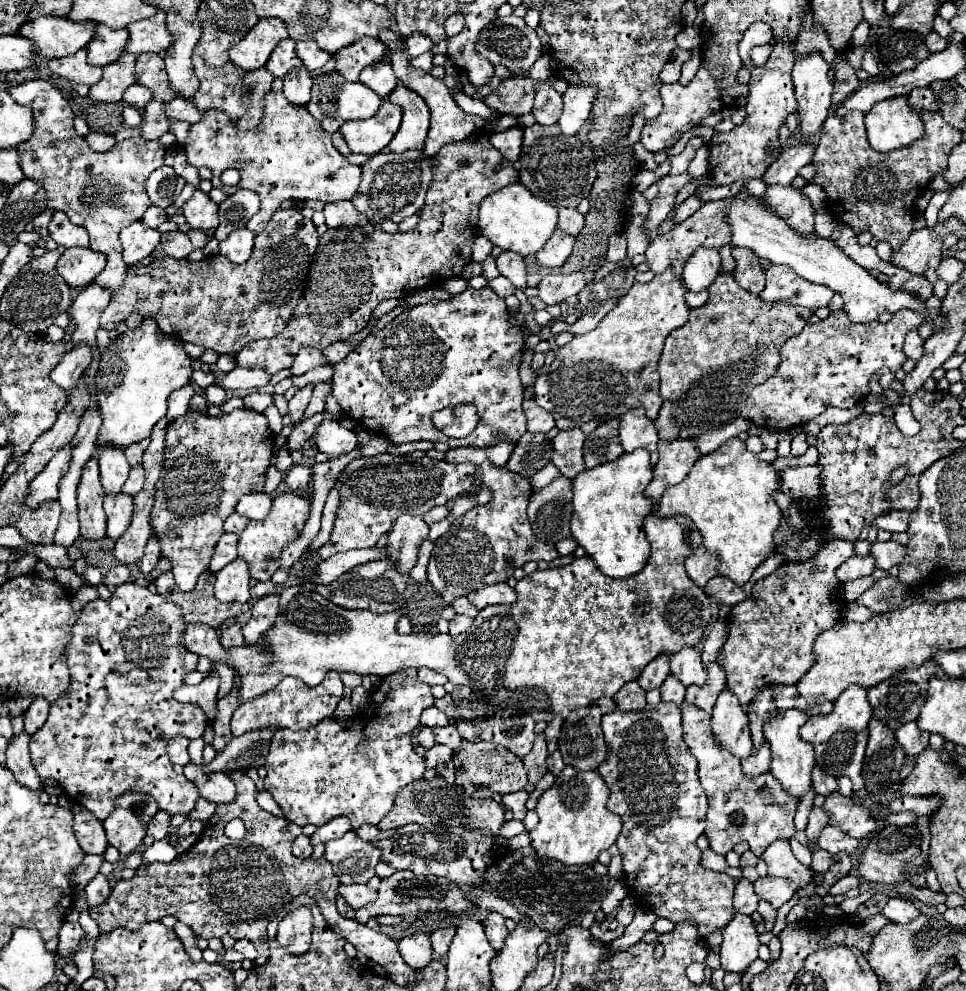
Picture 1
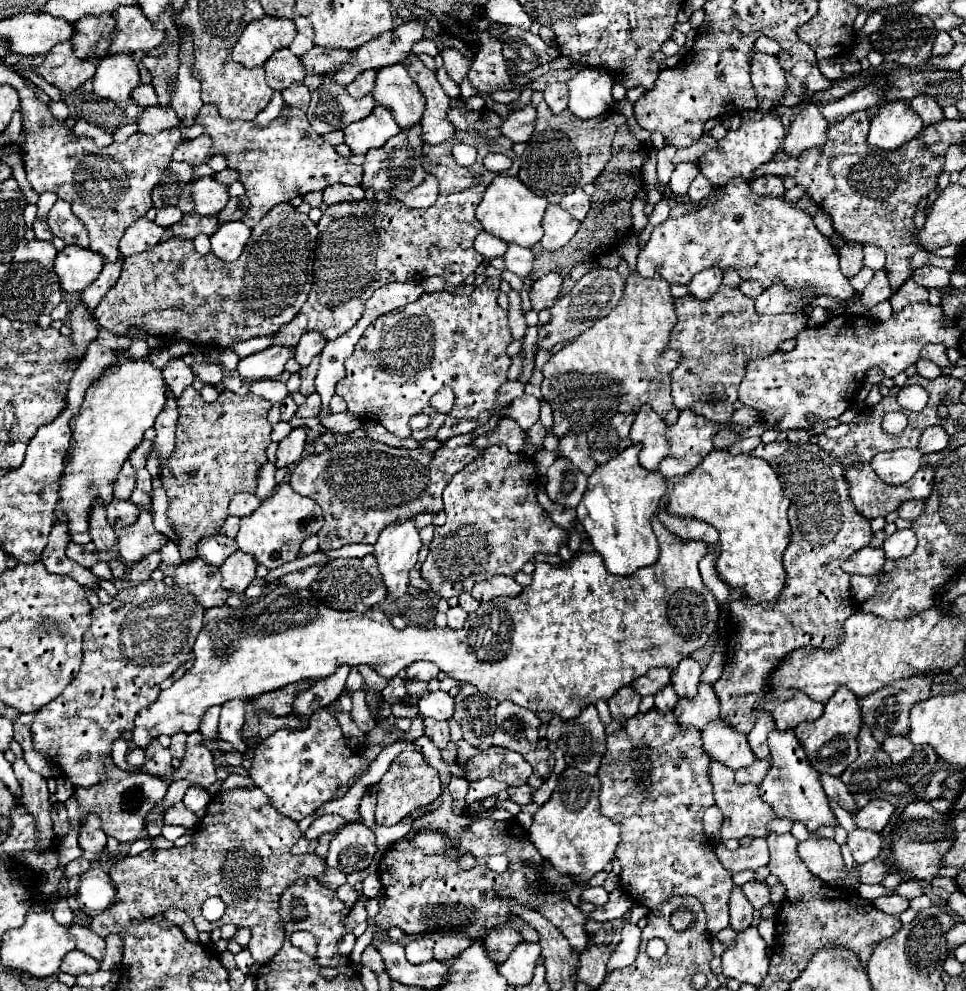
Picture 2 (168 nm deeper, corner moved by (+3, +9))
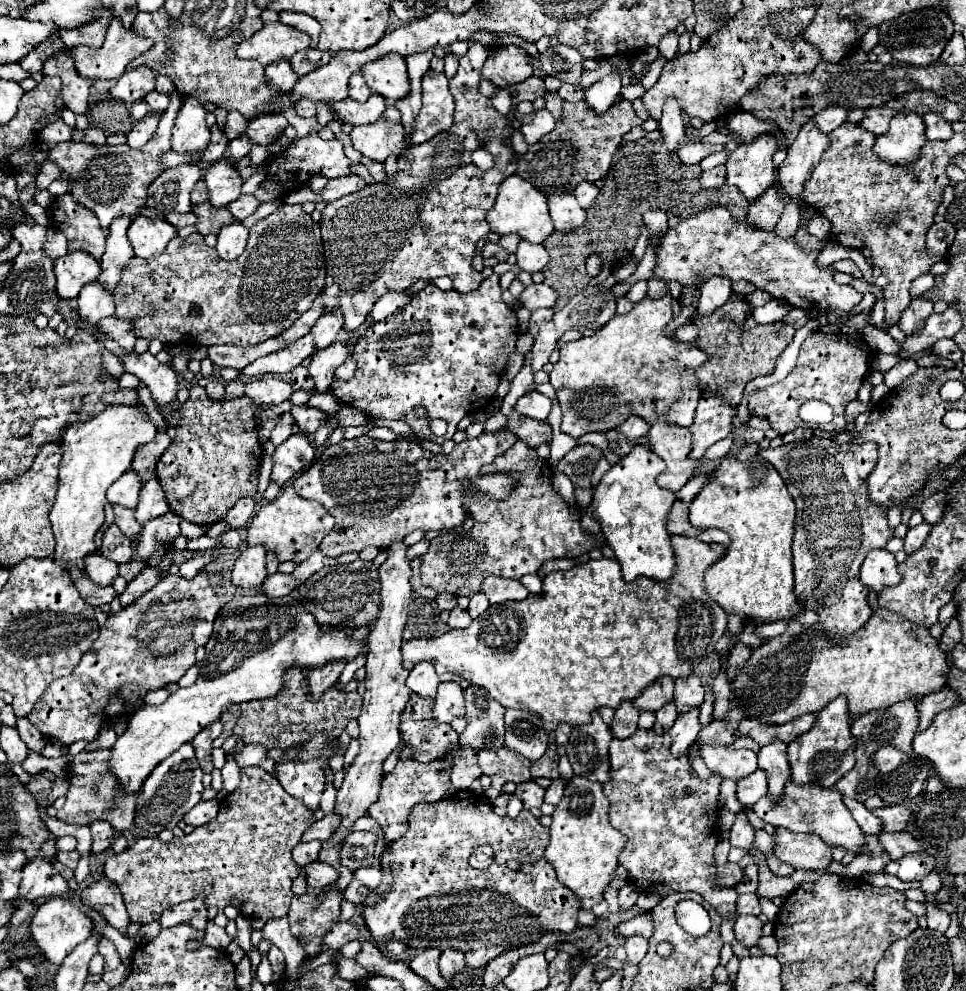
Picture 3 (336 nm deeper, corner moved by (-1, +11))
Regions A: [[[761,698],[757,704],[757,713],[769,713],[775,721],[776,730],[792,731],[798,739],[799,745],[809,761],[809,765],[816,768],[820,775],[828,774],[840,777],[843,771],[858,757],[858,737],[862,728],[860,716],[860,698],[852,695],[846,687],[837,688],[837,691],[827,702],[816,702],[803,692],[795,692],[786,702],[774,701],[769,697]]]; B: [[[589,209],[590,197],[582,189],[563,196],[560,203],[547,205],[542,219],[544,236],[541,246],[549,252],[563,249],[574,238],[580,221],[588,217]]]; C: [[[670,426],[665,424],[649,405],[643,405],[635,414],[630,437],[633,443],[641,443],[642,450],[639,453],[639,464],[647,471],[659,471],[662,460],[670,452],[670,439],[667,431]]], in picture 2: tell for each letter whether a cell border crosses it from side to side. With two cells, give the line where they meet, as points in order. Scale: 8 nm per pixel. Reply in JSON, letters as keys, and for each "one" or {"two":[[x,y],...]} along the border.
{"A":{"two":[[824,703],[822,713],[816,719],[810,722],[799,723],[791,730]]},"B":{"two":[[560,203],[562,207],[580,220]]},"C":"one"}

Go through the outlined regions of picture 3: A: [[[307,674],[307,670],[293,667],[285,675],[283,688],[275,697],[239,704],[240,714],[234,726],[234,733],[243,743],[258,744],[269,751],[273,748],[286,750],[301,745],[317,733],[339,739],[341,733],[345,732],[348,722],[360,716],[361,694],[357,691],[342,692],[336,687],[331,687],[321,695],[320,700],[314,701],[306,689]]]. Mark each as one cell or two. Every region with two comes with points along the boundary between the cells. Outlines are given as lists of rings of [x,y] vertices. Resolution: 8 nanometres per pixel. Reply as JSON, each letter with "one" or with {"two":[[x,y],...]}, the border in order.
{"A":"one"}

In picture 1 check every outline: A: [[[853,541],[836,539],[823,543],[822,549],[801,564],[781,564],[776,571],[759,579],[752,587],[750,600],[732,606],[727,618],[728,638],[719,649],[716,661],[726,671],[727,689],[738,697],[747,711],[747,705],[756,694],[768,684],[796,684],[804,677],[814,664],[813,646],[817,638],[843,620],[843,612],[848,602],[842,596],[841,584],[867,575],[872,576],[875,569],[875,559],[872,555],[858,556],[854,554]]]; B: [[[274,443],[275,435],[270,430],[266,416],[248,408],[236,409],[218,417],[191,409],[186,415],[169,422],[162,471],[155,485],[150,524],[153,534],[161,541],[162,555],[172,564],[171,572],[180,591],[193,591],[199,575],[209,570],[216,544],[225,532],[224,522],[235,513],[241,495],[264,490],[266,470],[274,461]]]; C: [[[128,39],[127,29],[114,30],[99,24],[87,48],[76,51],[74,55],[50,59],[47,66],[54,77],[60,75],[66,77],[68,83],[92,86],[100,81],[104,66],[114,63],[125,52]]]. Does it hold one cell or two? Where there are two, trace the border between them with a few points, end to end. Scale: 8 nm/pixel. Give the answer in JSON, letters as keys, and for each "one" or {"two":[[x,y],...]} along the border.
{"A":{"two":[[854,554],[835,569],[835,576],[841,583]]},"B":"one","C":{"two":[[87,48],[86,58],[92,64],[102,68]]}}

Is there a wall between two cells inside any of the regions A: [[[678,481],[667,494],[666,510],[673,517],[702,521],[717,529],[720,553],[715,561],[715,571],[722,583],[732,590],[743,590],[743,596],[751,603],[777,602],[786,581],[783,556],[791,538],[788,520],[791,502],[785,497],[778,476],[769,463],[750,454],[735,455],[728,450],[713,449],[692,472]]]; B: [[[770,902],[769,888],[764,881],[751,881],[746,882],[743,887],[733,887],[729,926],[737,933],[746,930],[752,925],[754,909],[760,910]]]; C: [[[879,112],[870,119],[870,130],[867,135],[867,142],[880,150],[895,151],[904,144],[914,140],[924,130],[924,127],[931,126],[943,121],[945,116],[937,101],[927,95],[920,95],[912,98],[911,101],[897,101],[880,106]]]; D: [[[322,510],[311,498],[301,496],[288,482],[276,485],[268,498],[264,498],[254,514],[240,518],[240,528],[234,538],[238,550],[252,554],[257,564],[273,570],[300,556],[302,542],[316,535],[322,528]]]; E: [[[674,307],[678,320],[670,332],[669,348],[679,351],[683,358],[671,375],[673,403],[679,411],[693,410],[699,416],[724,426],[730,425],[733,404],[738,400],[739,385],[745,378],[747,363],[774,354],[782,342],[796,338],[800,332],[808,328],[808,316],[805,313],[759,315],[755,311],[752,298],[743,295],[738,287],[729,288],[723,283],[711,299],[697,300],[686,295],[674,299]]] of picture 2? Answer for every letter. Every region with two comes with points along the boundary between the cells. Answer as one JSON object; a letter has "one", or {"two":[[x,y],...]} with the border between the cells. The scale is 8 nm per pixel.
{"A":"one","B":{"two":[[742,887],[742,894],[753,909]]},"C":{"two":[[908,101],[908,104],[918,115],[924,126]]},"D":"one","E":"one"}

